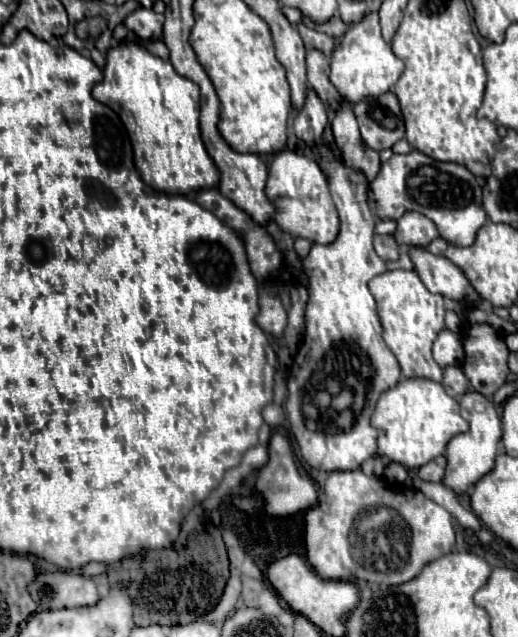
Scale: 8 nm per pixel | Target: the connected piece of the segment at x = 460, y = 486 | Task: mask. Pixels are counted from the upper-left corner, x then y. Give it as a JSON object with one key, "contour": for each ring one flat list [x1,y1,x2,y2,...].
{"contour":[[470,392,470,396,460,398,460,412,466,422,470,422,470,430,454,436,446,448,446,472,442,484,456,494,464,494,470,486,474,486,482,476,486,476,494,468,494,460,498,454,498,444,502,440,502,422,488,398,480,392]]}

